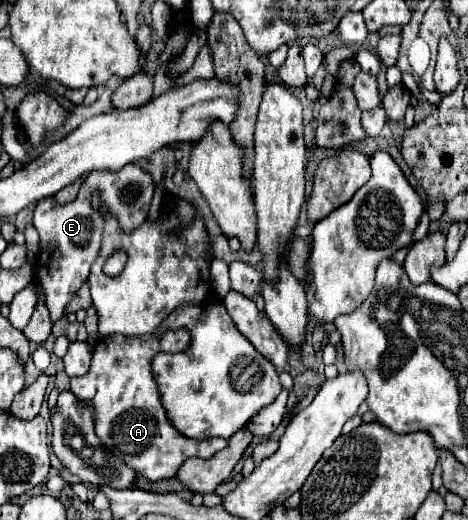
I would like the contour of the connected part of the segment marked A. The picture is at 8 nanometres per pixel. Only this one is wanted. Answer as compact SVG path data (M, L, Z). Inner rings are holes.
M187 328L165 330L161 336L153 336L151 342L133 340L129 336L107 336L95 344L91 368L85 376L71 378L71 392L81 400L89 400L95 406L95 432L121 462L133 468L149 482L173 478L179 466L191 458L211 458L215 452L227 446L225 438L185 438L167 418L157 388L151 358L161 352L177 354L191 344L191 332Z

